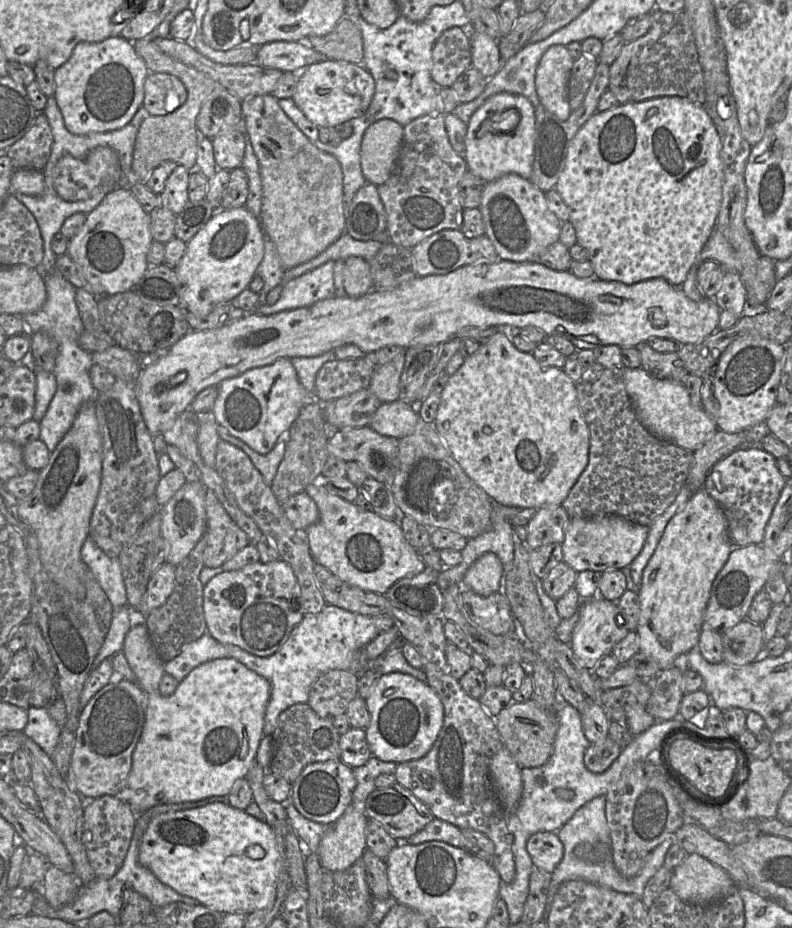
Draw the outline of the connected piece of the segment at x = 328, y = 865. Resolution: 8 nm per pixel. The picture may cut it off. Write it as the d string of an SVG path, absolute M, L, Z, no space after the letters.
M351 803L343 815L333 825L329 825L320 841L317 852L323 868L330 871L345 870L362 857L367 849L367 821L366 804Z

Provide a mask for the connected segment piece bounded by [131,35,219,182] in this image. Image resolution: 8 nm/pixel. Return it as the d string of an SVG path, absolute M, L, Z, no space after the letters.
M153 35L133 41L133 46L150 72L172 74L181 80L187 90L187 100L177 110L163 116L148 116L141 123L131 164L134 179L145 182L151 172L165 161L173 161L188 170L196 170L199 134L196 119L206 99L218 88L218 83L206 74L166 55L154 43Z

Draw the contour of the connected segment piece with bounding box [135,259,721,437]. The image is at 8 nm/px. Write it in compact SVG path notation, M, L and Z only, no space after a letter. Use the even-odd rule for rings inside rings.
M499 259L495 263L479 262L462 266L444 275L416 277L395 289L370 290L359 298L332 297L309 307L269 316L253 313L214 330L190 330L162 358L142 367L135 383L135 391L144 422L152 437L155 437L162 435L182 412L190 409L193 400L202 390L219 386L223 380L237 377L249 369L270 365L279 358L317 357L348 344L356 345L364 354L376 352L386 346L407 349L441 345L456 337L462 328L489 326L514 330L527 326L537 327L546 335L567 338L576 347L576 351L597 349L609 344L636 347L653 338L674 340L680 345L693 344L718 329L720 312L720 307L713 298L695 302L681 288L671 285L661 277L627 285L617 281L578 278L569 271L555 271L535 261L519 263ZM181 372L186 374L186 379L179 385L164 390L163 386Z

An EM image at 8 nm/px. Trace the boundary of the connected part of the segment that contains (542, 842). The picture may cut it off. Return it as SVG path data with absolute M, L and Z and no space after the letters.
M538 832L527 841L527 851L535 868L551 874L561 862L564 846L553 832Z

